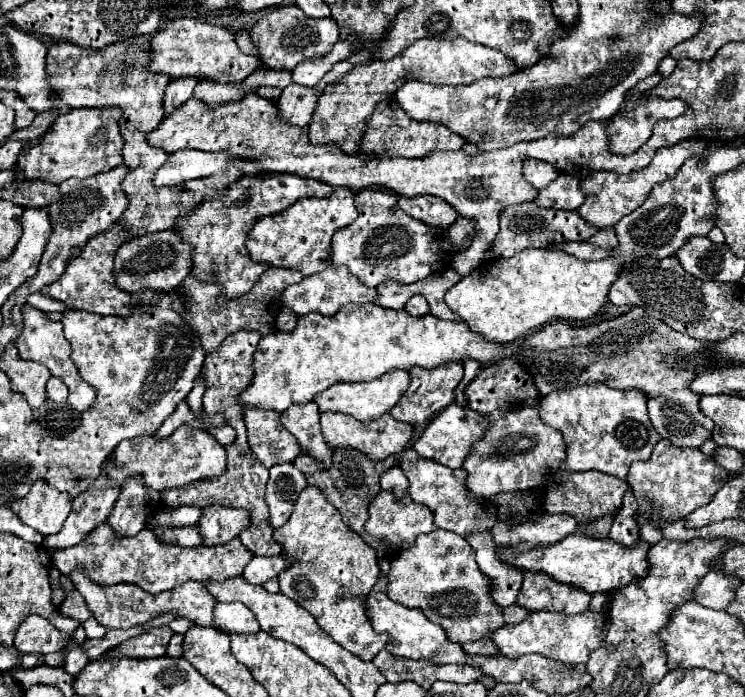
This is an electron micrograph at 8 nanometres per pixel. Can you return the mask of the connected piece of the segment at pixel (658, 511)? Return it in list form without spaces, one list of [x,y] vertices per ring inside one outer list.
[[[662,438],[652,450],[652,456],[646,462],[634,462],[628,472],[628,484],[634,488],[636,500],[638,500],[638,512],[640,512],[640,536],[656,544],[662,540],[662,534],[658,530],[658,522],[662,520],[678,520],[694,512],[696,508],[708,504],[714,494],[728,482],[728,472],[716,464],[714,458],[708,458],[700,454],[700,450],[694,448],[678,448],[670,440]]]

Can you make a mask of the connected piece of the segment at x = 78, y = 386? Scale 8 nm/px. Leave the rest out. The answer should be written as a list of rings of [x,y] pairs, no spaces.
[[[24,304],[22,306],[22,332],[18,334],[18,338],[14,340],[18,352],[20,352],[20,358],[24,360],[32,360],[32,362],[38,362],[38,364],[44,364],[52,376],[60,378],[62,382],[66,382],[68,390],[70,390],[70,398],[68,402],[78,410],[78,412],[86,412],[92,408],[92,402],[96,398],[96,390],[82,380],[74,360],[72,360],[72,348],[70,344],[66,342],[64,338],[64,330],[62,330],[62,322],[52,322],[48,320],[46,312],[30,306],[30,304]]]

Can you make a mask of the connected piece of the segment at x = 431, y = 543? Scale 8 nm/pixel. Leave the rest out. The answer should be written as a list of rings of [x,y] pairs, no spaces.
[[[448,530],[420,534],[416,542],[392,558],[388,572],[388,598],[408,608],[418,608],[424,616],[442,626],[452,642],[464,644],[476,638],[488,638],[492,628],[504,626],[502,608],[492,600],[492,580],[476,564],[468,542]]]

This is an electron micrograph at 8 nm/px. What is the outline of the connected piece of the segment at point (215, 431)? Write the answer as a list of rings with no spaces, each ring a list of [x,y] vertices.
[[[220,424],[220,426],[208,426],[208,432],[222,444],[222,446],[228,446],[234,438],[236,438],[236,432],[230,424]]]

